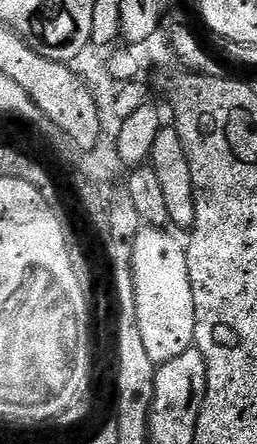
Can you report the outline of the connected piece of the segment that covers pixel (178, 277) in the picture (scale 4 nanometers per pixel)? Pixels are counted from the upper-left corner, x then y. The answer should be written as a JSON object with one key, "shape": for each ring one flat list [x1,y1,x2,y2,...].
{"shape":[[141,226,134,241,132,271,137,297,138,326,146,351,159,365,186,353,196,342,194,289,190,289,188,253,183,242,163,227]]}

